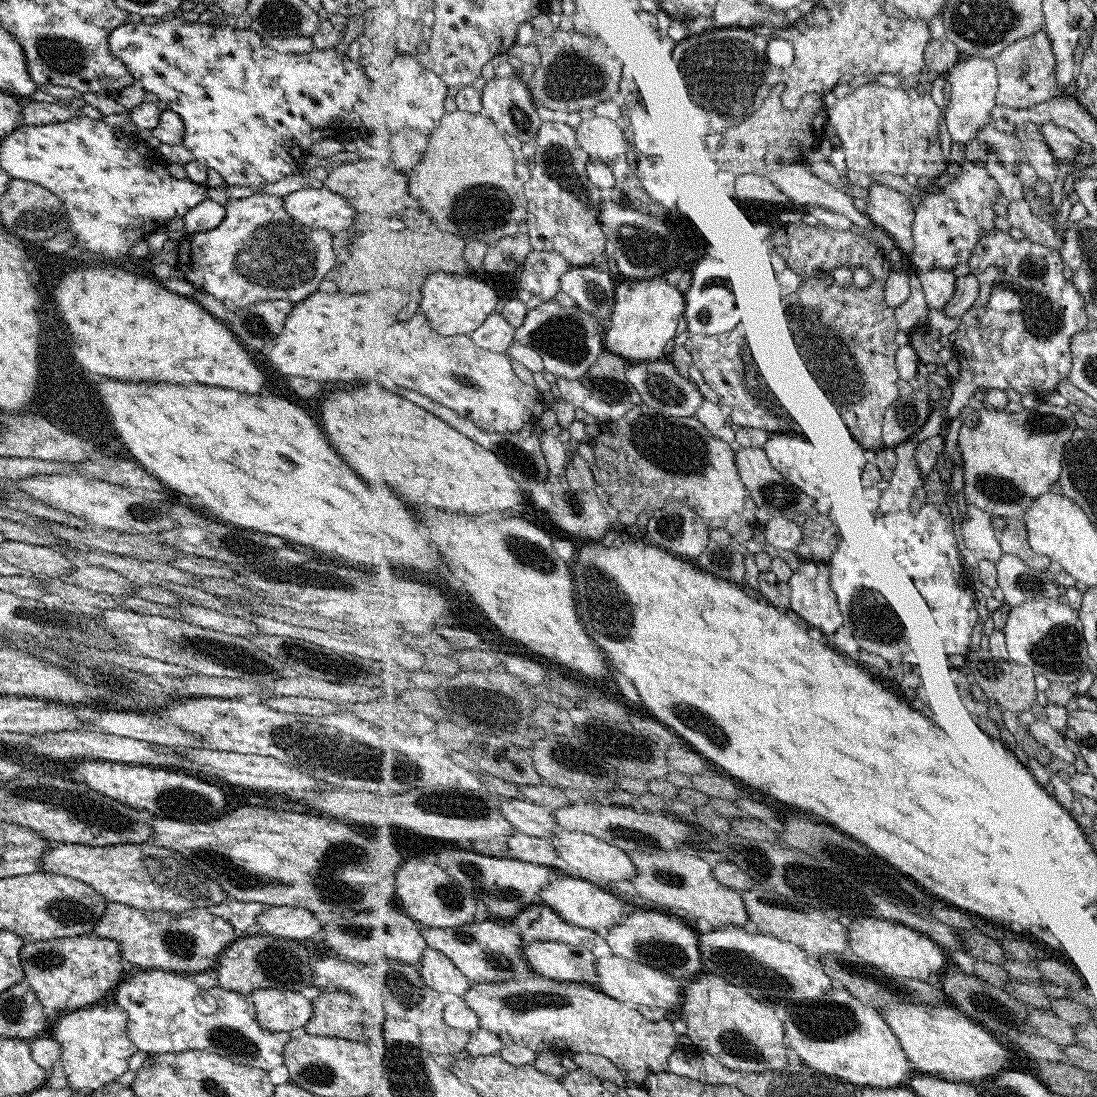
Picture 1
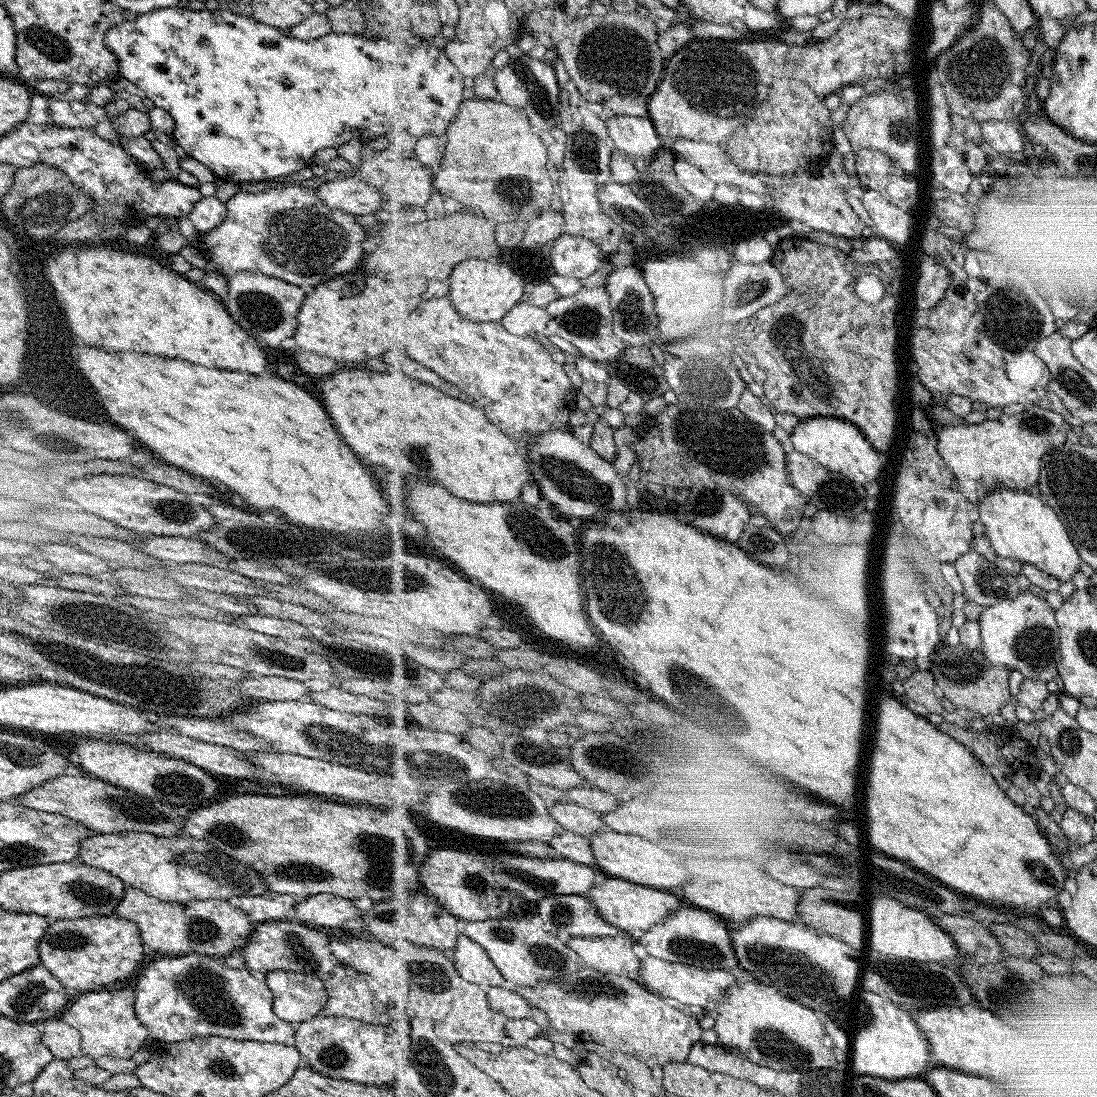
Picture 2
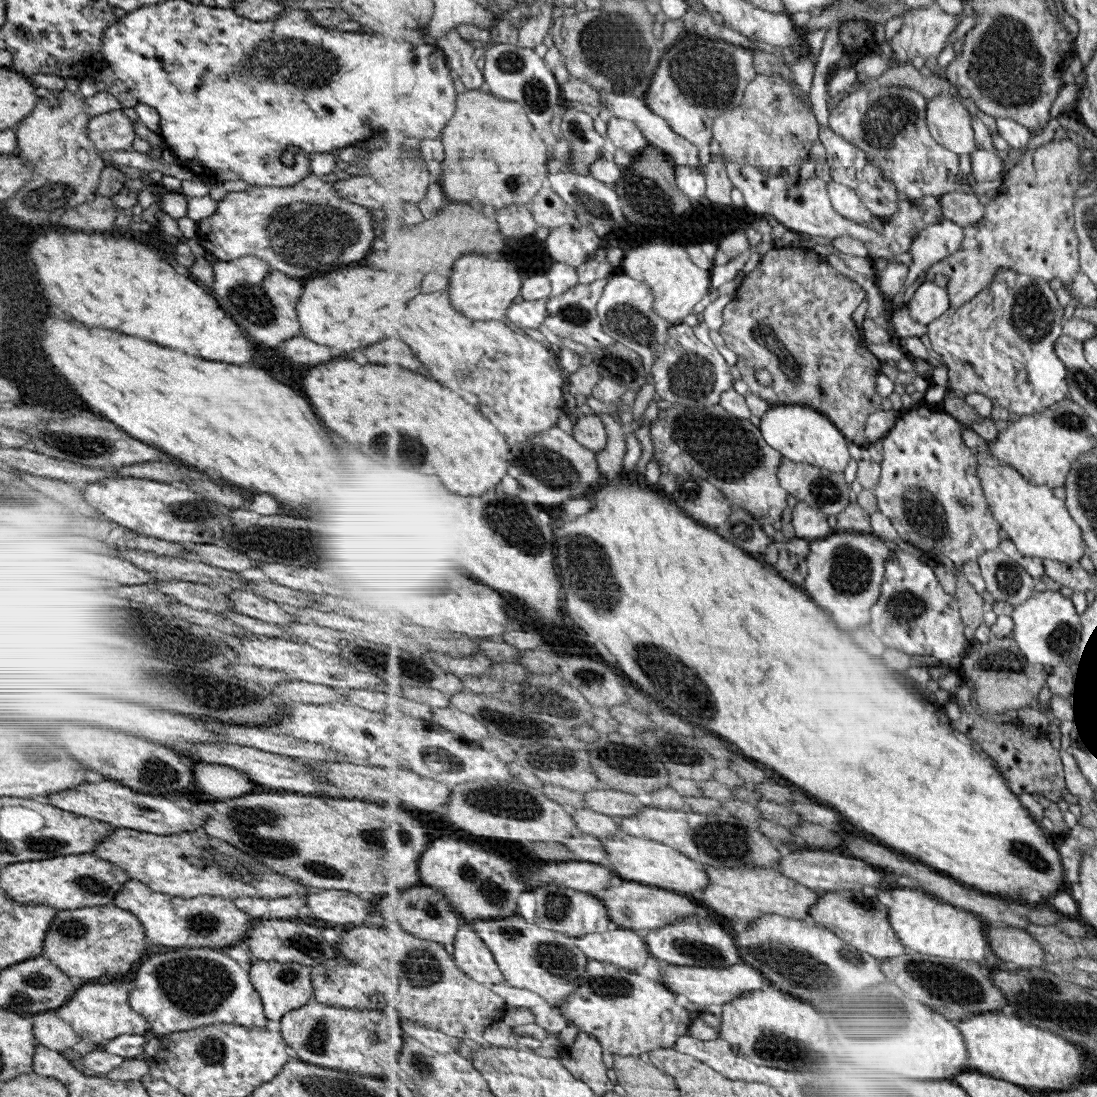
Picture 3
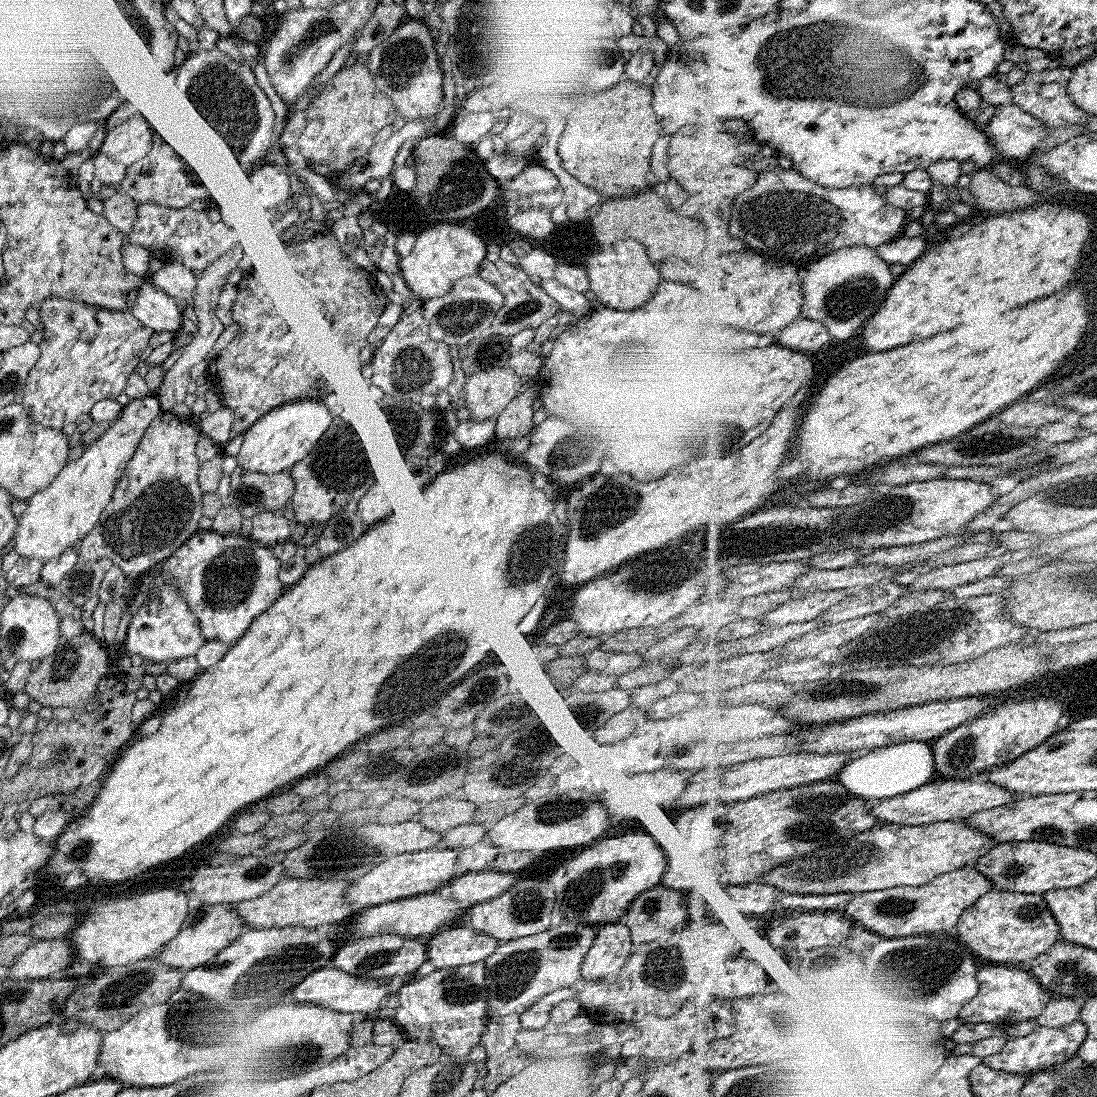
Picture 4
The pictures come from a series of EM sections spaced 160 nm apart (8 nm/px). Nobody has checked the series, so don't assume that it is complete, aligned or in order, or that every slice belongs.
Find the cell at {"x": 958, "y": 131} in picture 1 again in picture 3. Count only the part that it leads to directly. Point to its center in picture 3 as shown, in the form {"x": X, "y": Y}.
{"x": 952, "y": 125}

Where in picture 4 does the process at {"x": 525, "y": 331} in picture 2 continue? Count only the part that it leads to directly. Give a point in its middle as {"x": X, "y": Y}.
{"x": 574, "y": 303}

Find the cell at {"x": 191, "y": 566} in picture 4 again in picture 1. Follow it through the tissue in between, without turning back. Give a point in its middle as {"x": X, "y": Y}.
{"x": 813, "y": 597}

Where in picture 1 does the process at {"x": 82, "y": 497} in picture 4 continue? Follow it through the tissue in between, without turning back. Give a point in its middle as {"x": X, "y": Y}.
{"x": 1059, "y": 528}

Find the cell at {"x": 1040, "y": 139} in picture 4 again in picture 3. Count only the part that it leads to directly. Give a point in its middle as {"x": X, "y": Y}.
{"x": 111, "y": 131}

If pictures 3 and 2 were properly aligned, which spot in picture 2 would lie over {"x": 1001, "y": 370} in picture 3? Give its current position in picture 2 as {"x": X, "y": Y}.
{"x": 981, "y": 368}

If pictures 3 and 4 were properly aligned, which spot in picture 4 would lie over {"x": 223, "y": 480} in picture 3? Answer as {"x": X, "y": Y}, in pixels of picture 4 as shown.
{"x": 878, "y": 476}

